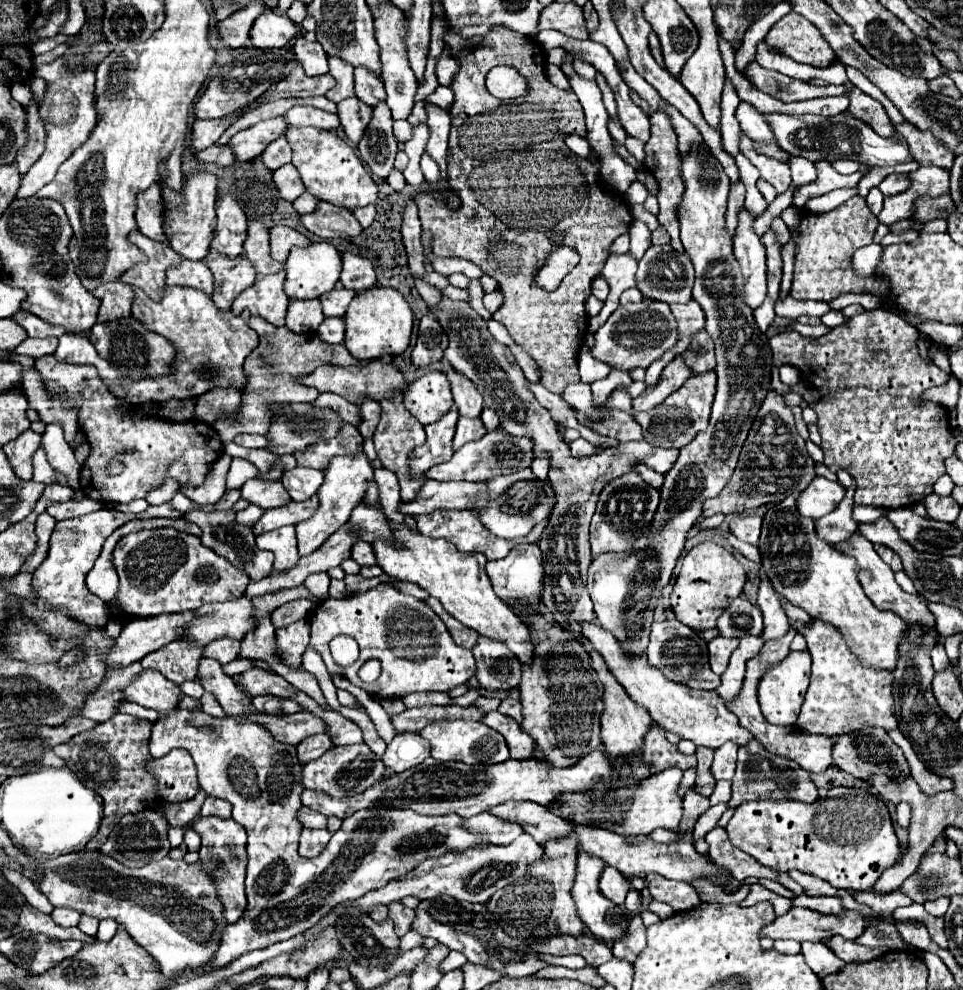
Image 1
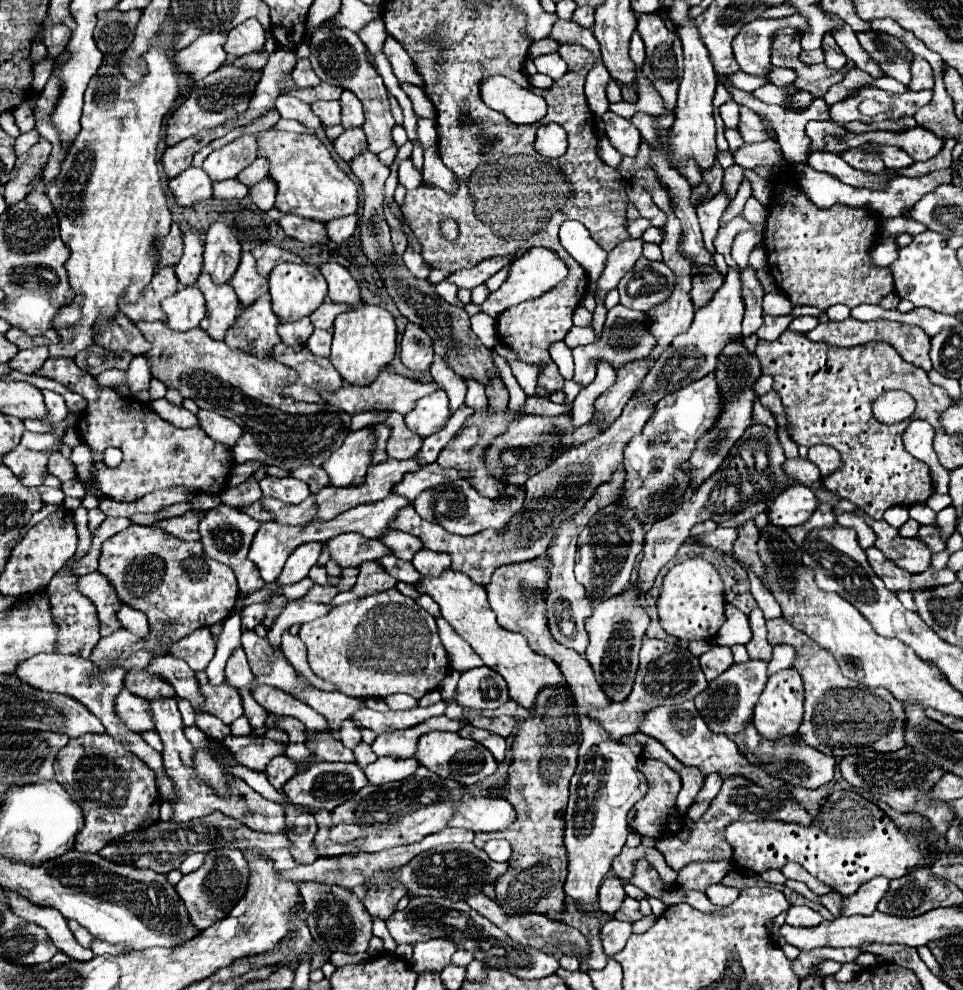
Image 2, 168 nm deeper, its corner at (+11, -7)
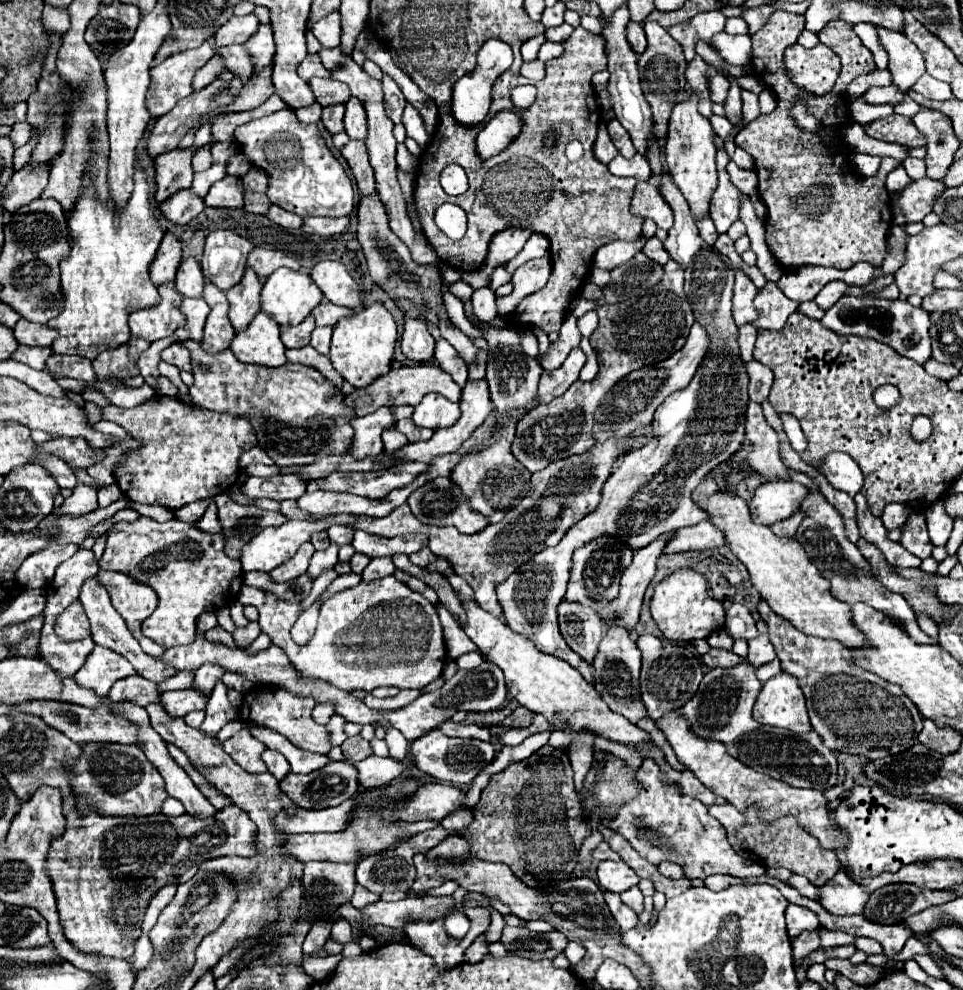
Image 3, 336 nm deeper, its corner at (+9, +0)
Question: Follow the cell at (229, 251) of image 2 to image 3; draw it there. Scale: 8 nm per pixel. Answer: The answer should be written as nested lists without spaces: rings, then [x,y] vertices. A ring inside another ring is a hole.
[[[218,229],[206,237],[202,271],[218,289],[226,291],[238,283],[246,269],[246,257],[252,251],[252,243],[234,231]]]

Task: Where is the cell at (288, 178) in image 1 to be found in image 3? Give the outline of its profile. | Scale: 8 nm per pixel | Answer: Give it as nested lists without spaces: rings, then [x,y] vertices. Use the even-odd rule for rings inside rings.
[[[252,167],[250,173],[246,173],[242,181],[244,181],[244,189],[250,193],[266,193],[268,191],[268,175],[258,167]]]

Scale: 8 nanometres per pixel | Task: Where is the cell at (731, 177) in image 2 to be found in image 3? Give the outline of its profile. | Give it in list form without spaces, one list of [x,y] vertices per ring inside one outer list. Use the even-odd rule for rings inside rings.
[[[736,149],[736,153],[732,155],[732,161],[740,167],[740,169],[754,169],[754,159],[752,155],[748,155],[744,149]]]

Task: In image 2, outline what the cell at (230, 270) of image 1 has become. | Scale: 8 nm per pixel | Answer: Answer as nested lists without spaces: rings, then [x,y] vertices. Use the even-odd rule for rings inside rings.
[[[200,274],[196,286],[206,298],[206,318],[202,320],[200,328],[216,340],[224,340],[226,330],[232,326],[238,314],[238,298],[230,284],[214,284],[208,274]]]

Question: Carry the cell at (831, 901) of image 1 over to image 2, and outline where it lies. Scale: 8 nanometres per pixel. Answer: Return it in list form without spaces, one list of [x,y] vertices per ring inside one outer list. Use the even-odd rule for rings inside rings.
[[[790,906],[788,910],[788,926],[796,926],[796,928],[812,928],[818,926],[822,922],[822,916],[814,910],[810,910],[808,906]]]

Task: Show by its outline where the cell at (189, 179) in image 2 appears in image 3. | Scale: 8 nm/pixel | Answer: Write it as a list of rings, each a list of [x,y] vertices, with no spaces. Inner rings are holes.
[[[190,187],[176,191],[174,195],[170,195],[162,205],[160,205],[162,213],[174,221],[174,223],[190,223],[190,219],[194,219],[202,209],[204,209],[204,199],[194,195]]]

